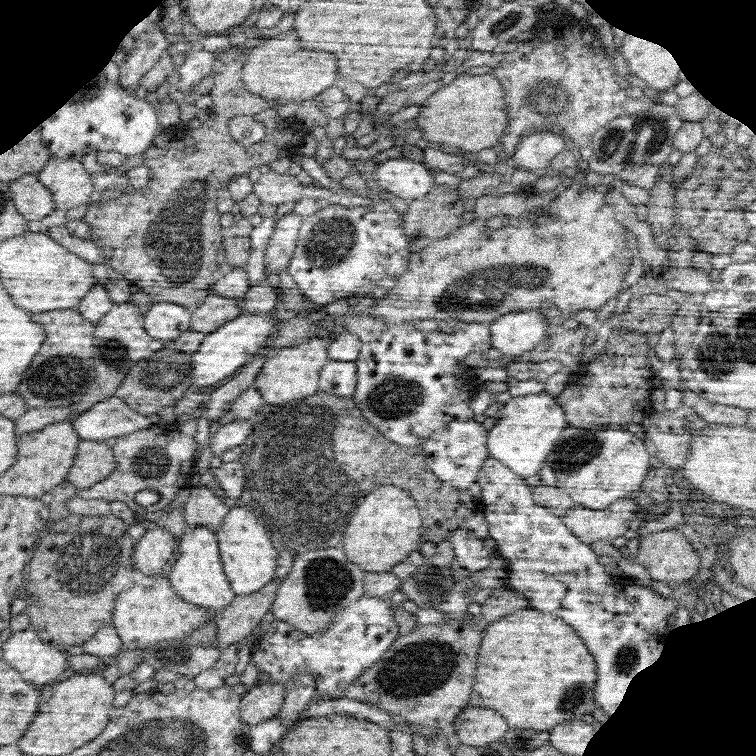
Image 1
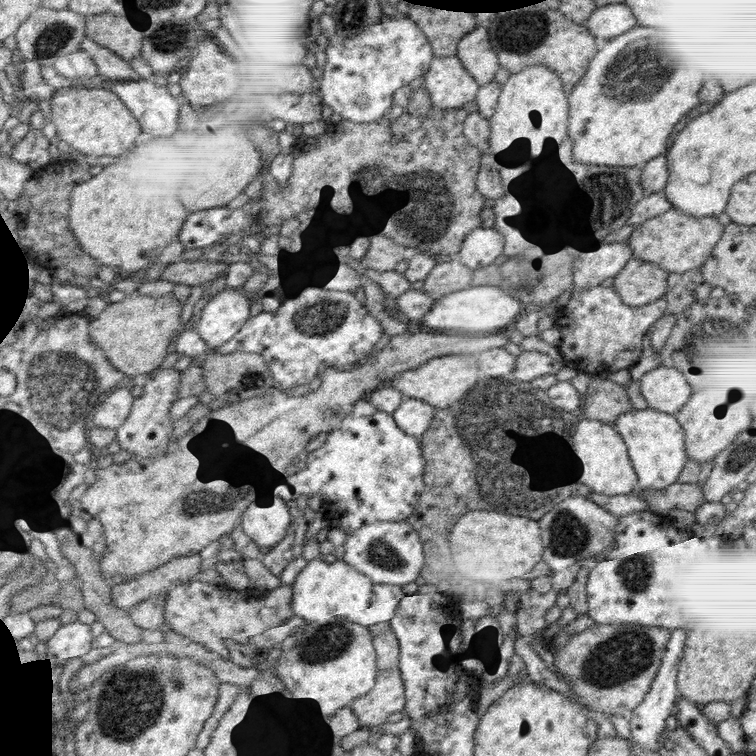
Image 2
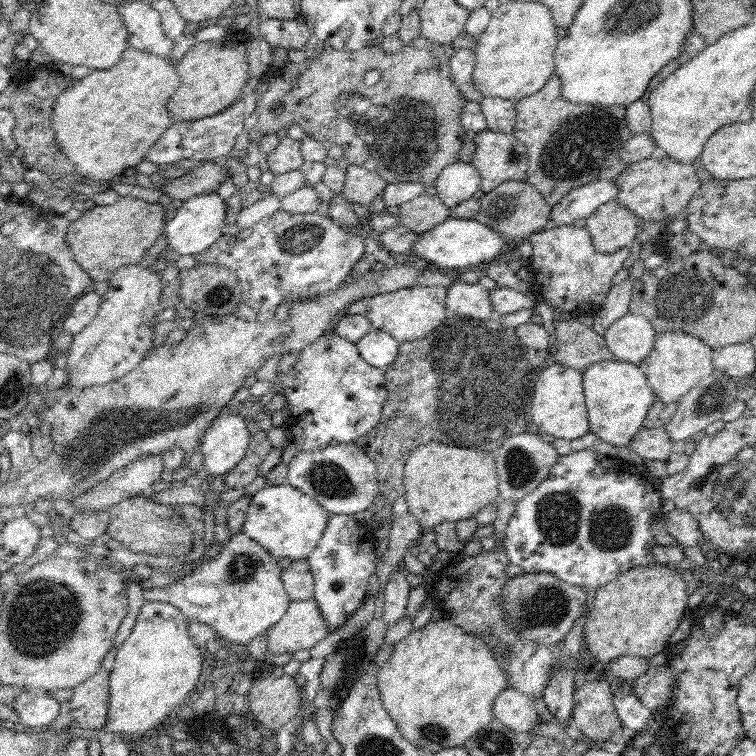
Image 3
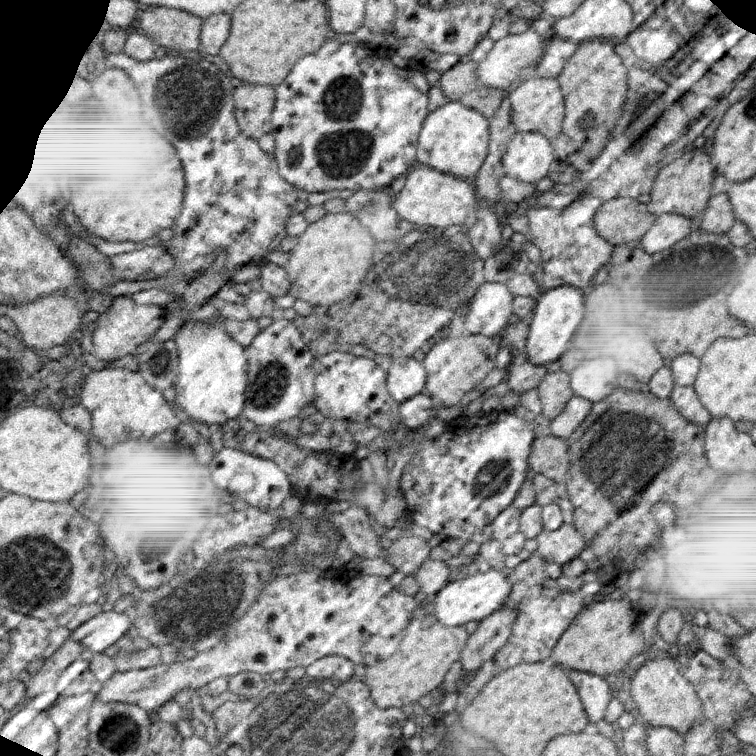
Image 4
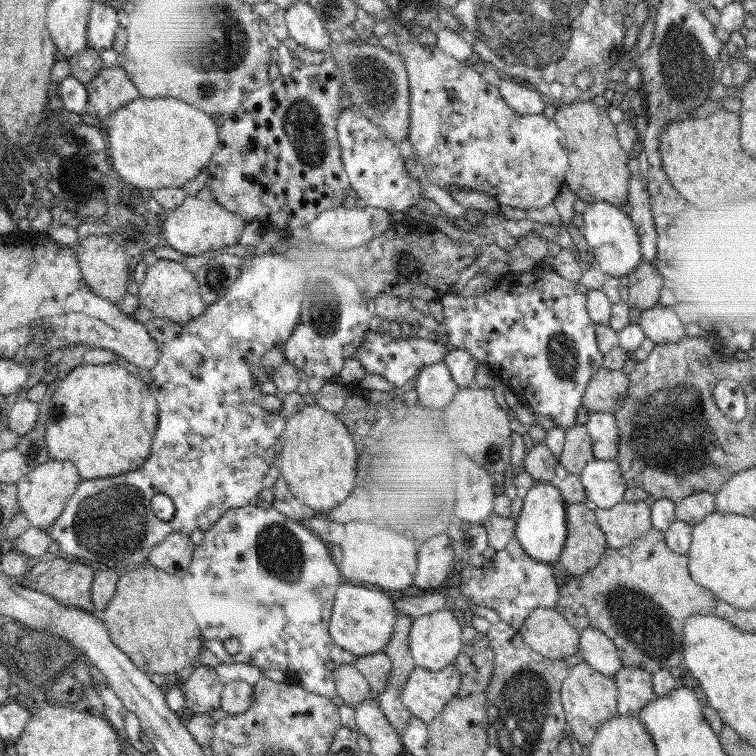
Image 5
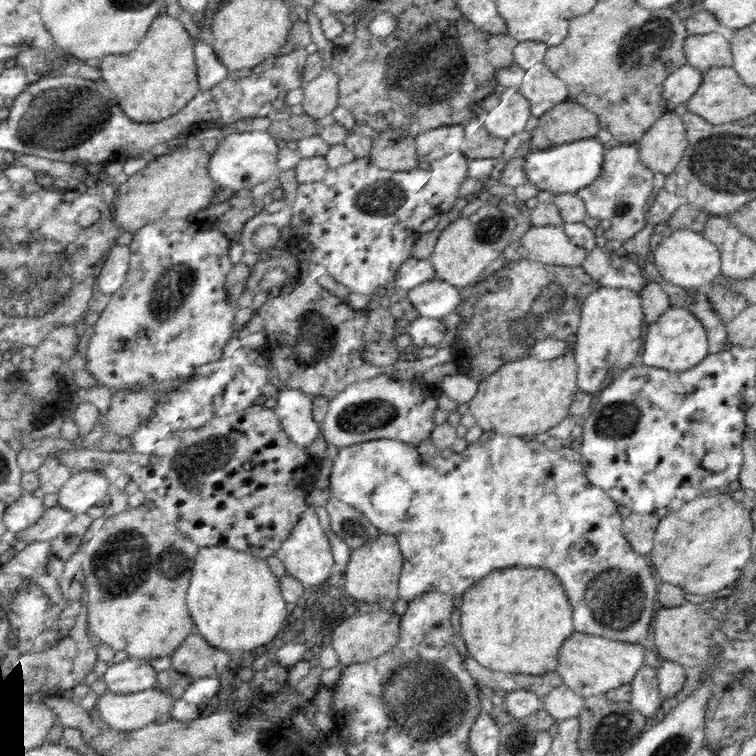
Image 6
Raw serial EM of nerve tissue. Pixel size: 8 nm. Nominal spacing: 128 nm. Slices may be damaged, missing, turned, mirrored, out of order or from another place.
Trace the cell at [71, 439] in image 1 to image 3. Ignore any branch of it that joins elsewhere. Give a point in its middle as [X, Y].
[655, 190]

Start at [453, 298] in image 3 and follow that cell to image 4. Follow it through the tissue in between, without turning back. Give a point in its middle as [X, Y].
[494, 302]

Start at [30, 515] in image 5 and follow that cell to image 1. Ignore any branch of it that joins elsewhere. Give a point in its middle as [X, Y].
[478, 728]

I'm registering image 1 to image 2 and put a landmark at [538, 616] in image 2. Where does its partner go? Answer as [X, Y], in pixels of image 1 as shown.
[426, 590]

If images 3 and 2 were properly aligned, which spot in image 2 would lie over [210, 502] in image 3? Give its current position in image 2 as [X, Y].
[263, 582]

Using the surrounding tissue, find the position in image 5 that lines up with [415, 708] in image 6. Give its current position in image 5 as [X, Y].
[29, 314]

